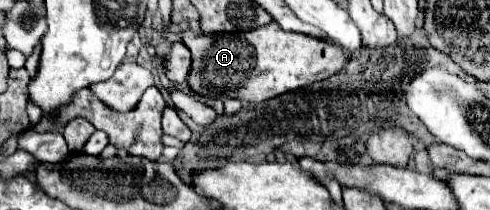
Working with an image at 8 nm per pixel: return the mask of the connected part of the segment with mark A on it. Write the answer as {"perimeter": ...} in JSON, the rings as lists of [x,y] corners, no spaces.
{"perimeter":[[[273,20],[267,26],[245,34],[215,34],[197,36],[191,30],[183,34],[183,42],[193,54],[189,86],[199,94],[231,96],[251,104],[265,102],[283,92],[325,80],[337,74],[351,58],[347,50],[331,40],[313,38],[299,32],[285,32]]]}

